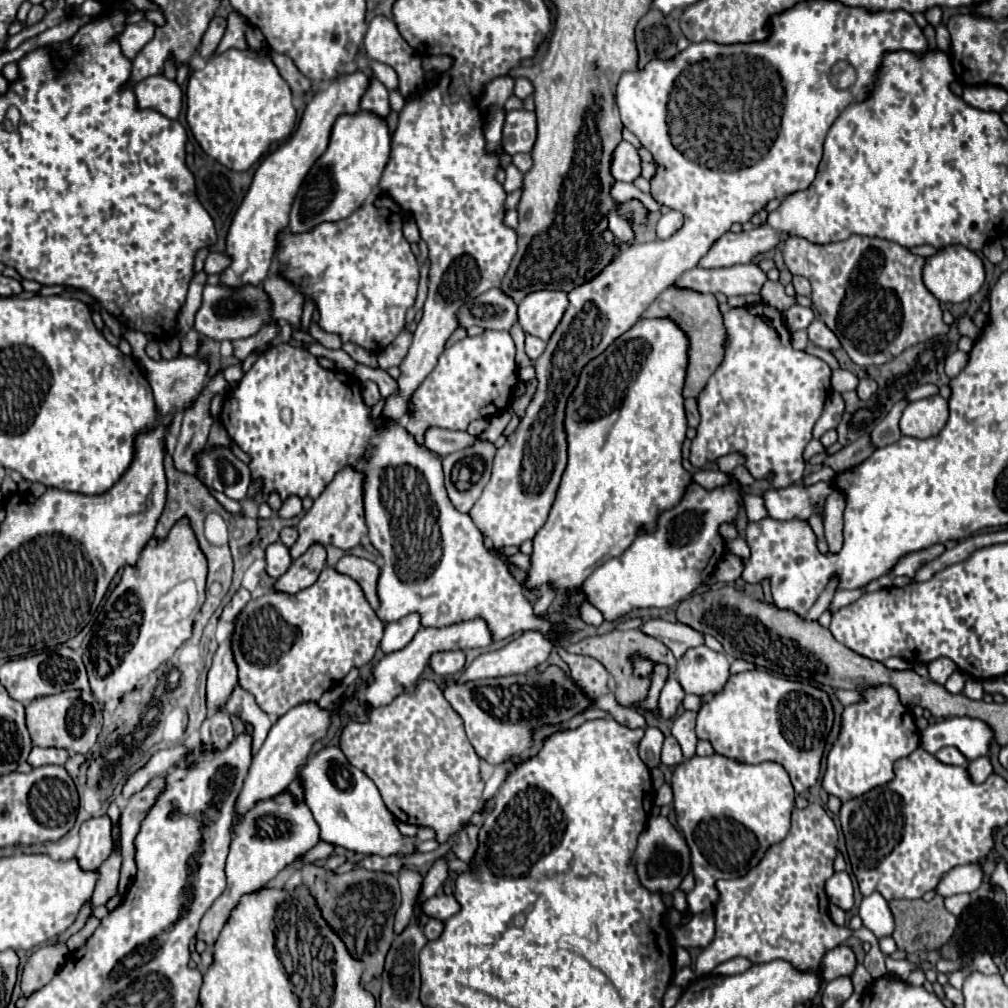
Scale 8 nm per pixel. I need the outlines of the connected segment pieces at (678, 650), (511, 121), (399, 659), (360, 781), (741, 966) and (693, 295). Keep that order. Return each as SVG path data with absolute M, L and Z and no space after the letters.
M652 619L642 625L642 631L662 641L674 653L676 659L680 659L690 647L698 647L704 643L704 635L684 623L668 623L662 619Z
M514 109L506 113L502 127L502 143L510 155L530 153L536 141L536 113Z
M482 619L466 621L466 623L442 627L442 629L434 629L434 627L420 629L404 649L384 655L380 659L380 663L372 667L372 671L370 671L372 681L366 683L360 703L364 703L366 707L390 705L402 691L416 685L418 677L422 675L424 667L430 661L430 655L436 651L464 651L464 649L472 649L472 647L488 647L490 643L492 643L492 635L490 635L490 629L486 627L486 621L482 621Z
M326 747L308 757L300 769L300 777L306 791L306 805L320 827L322 841L362 855L408 857L416 853L416 837L406 837L398 831L396 817L384 805L376 785L360 769L350 765L338 747Z
M734 957L722 965L718 965L714 971L718 975L738 975L738 973L744 973L752 963L746 959L746 957Z
M670 285L666 291L662 291L662 295L658 295L658 299L654 299L654 303L650 305L650 311L642 313L642 319L662 319L668 317L674 323L678 323L678 327L682 331L686 331L688 335L688 371L686 371L686 379L684 379L684 397L698 397L698 393L704 389L706 381L710 379L710 375L716 371L716 367L722 363L724 357L724 345L726 345L726 331L722 325L722 315L718 311L718 301L712 293L698 293L698 291L686 291L682 287Z

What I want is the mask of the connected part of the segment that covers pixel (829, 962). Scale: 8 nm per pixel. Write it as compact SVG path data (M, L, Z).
M842 945L842 947L834 947L834 949L826 951L818 971L824 981L832 981L840 975L852 975L854 965L856 965L856 957L854 957L852 949L848 945Z

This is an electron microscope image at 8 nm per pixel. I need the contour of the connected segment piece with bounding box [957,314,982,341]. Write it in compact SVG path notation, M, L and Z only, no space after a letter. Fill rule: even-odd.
M966 314L958 318L957 324L959 332L962 333L962 335L966 335L966 337L970 337L972 341L976 341L976 339L980 337L980 333L982 333Z

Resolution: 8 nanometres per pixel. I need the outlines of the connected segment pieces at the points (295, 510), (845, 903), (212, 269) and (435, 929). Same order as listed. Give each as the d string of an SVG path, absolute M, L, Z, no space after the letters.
M292 495L290 499L282 501L282 507L276 511L276 515L288 519L288 517L296 517L300 511L302 511L302 499L298 499L296 495Z
M836 871L828 881L826 881L826 895L830 901L844 911L848 911L854 905L854 887L846 871Z
M210 253L208 259L206 259L206 265L204 265L204 271L208 275L222 273L228 265L230 265L230 257L226 253Z
M430 919L430 921L424 925L424 933L426 933L426 937L428 937L430 941L438 939L438 937L442 935L442 931L444 931L444 923L438 921L438 919Z

